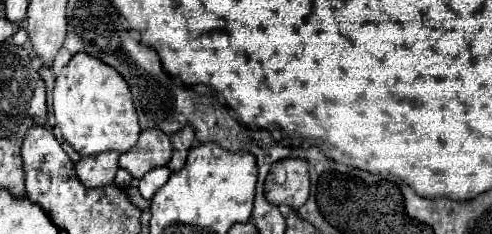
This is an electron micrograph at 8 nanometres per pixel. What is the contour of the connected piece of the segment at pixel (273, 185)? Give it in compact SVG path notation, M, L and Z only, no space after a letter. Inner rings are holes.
M301 158L279 160L271 166L265 180L265 196L271 204L287 204L293 210L301 208L309 198L309 172L307 162ZM281 168L285 172L281 180Z

